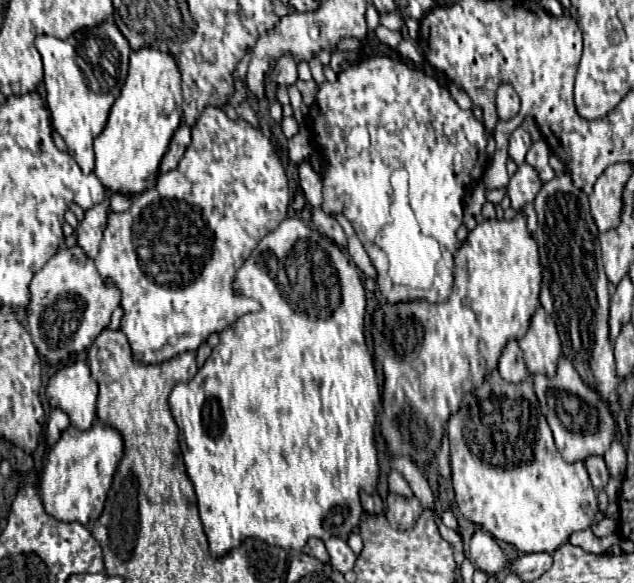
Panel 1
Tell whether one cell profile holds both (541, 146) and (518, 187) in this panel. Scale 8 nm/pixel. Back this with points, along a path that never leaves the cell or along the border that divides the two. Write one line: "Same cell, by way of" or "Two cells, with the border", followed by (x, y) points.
Two cells, with the border (525, 162), (531, 165), (531, 167), (534, 167), (535, 171), (538, 171), (539, 179), (542, 179), (542, 184)

